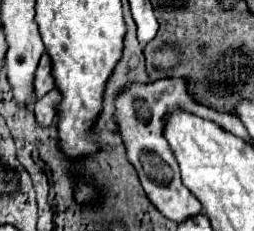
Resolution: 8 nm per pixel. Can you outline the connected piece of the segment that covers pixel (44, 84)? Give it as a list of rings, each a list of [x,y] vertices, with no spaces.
[[[45,52],[41,56],[41,62],[39,62],[39,68],[37,68],[37,74],[35,74],[35,92],[37,92],[37,98],[45,96],[53,88],[55,88],[55,80],[53,80],[53,74],[51,74],[51,58]]]

